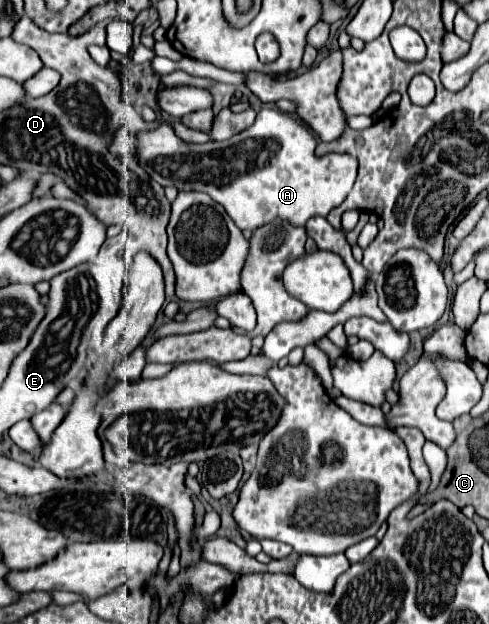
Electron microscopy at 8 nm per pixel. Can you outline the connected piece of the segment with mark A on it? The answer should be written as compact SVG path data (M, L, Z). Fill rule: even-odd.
M260 109L256 123L248 127L246 131L226 139L226 141L208 141L202 145L184 143L178 139L166 123L154 131L144 131L138 137L130 129L120 129L114 137L114 143L110 147L114 153L122 157L130 157L132 153L138 153L140 165L150 173L150 177L160 183L162 187L176 187L178 191L202 191L208 193L216 203L220 203L226 213L232 217L232 221L244 231L244 229L258 229L266 223L274 223L274 219L288 221L294 227L304 227L306 221L314 215L326 217L330 209L338 207L346 195L350 193L358 163L352 155L324 155L316 157L316 137L314 133L300 123L300 119L294 119L278 109Z

